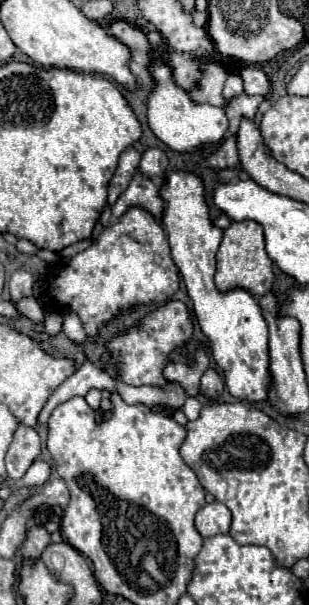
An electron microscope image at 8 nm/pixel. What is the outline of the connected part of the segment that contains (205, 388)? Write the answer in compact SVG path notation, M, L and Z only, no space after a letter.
M208 369L204 375L202 375L202 393L210 399L218 399L218 395L224 391L224 379L218 375L218 371L214 369Z

